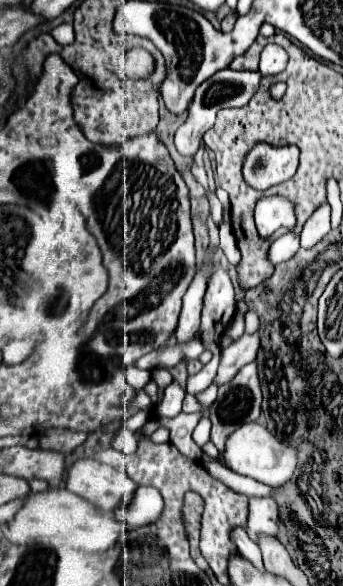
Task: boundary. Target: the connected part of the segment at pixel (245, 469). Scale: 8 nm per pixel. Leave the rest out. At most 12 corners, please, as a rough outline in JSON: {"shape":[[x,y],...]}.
{"shape":[[240,426],[224,462],[278,488],[292,480],[298,452],[264,426]]}

